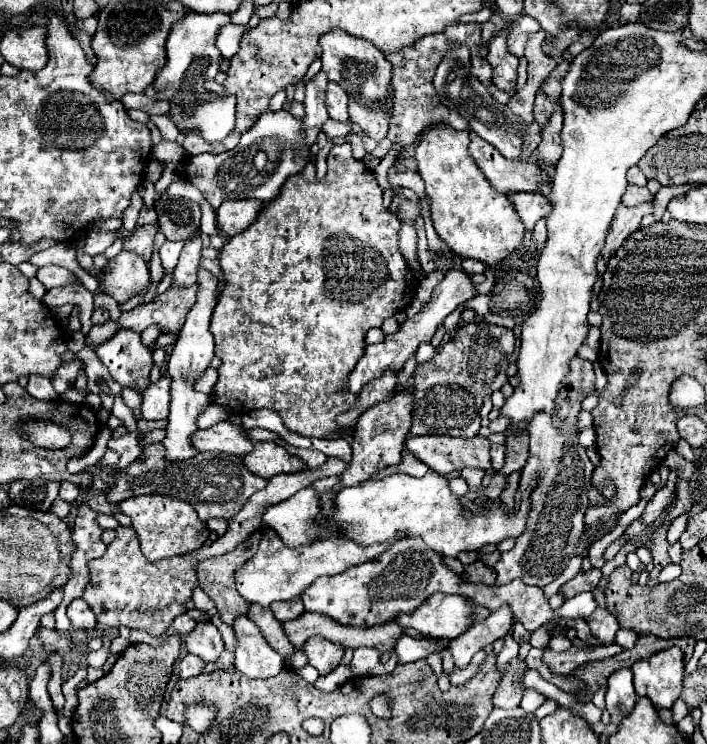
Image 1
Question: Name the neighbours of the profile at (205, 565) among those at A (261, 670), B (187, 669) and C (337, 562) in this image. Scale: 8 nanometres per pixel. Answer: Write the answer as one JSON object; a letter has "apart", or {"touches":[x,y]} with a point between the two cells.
{"A":{"touches":[237,615]},"B":"apart","C":{"touches":[240,566]}}

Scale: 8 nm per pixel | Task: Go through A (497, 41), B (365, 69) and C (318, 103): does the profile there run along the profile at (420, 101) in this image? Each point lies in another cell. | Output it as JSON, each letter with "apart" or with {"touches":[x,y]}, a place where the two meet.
{"A":{"touches":[489,63]},"B":{"touches":[390,66]},"C":"apart"}

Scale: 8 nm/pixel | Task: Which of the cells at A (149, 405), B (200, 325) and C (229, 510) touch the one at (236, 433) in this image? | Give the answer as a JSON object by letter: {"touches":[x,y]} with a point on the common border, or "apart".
{"A":"apart","B":{"touches":[192,442]},"C":{"touches":[221,452]}}

